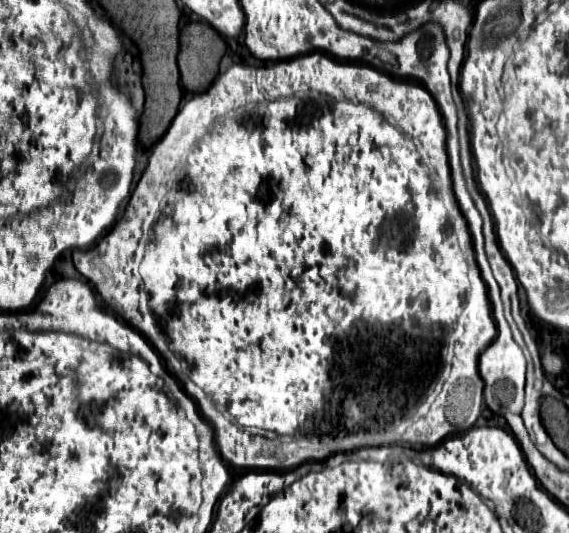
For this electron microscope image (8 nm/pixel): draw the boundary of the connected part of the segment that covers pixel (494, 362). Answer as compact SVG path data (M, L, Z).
M479 258L479 270L481 270L481 276L483 276L487 292L489 292L493 318L495 318L495 326L497 326L497 338L491 342L491 346L479 358L479 374L485 382L485 404L495 414L505 414L505 412L521 414L523 388L525 388L525 356L511 336L511 328L509 328L509 324L503 316L503 306L501 306L501 300L499 300L499 294L497 294L499 284L495 282L495 278L491 274L491 268L489 268L489 262L485 258Z

